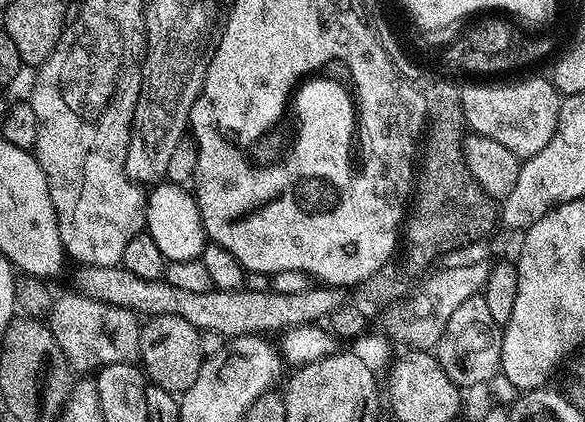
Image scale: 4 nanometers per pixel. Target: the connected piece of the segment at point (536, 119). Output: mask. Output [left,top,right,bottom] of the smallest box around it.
[460,77,563,159]

